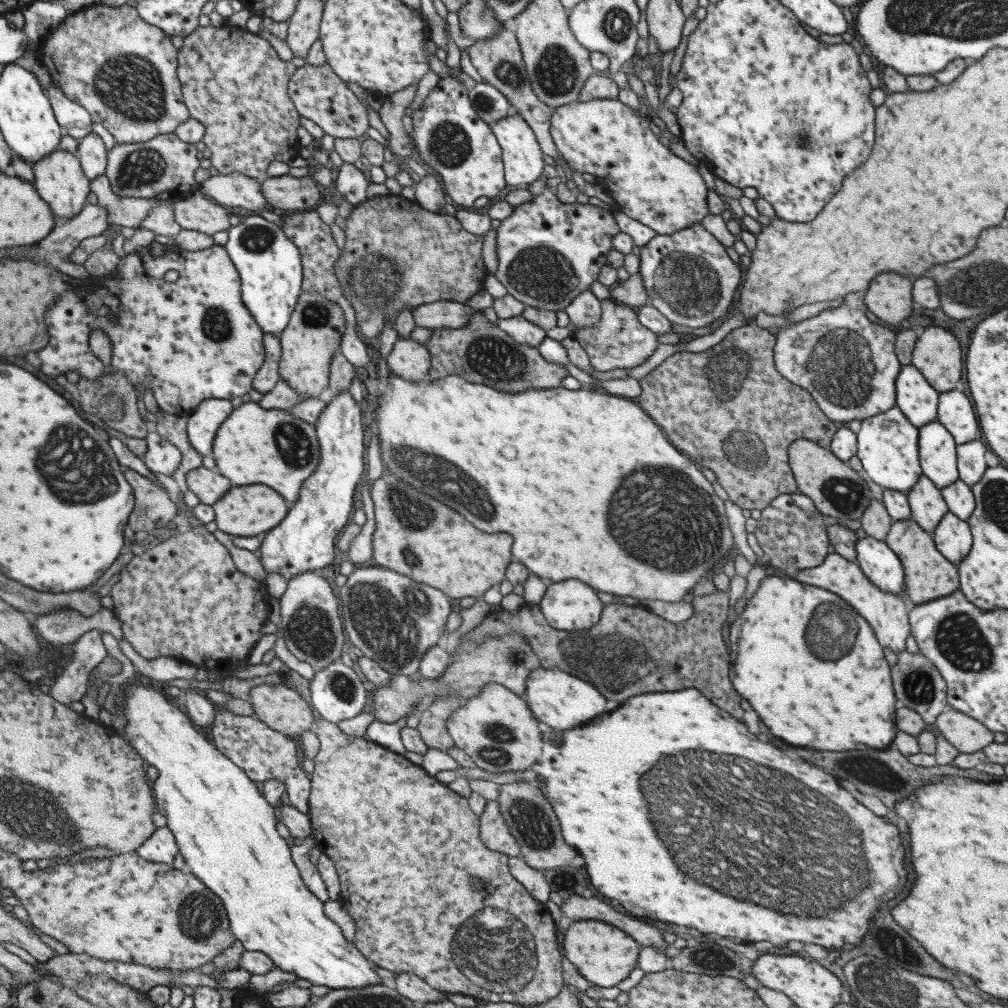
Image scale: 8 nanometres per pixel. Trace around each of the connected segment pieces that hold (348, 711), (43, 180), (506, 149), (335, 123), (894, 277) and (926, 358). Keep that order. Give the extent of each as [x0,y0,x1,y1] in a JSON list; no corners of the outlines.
[[309,661,369,723],[31,148,90,219],[490,113,543,188],[287,62,368,139],[864,274,911,329],[910,328,961,393]]

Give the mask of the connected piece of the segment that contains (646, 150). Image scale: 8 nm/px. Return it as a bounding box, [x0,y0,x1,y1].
[549,98,708,235]

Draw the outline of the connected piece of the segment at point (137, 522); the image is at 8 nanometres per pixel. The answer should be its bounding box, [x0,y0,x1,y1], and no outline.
[123,470,177,533]

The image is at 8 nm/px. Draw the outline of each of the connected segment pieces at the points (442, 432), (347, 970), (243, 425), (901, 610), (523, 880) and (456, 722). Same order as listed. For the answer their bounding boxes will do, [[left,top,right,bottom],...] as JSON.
[[373,370,733,603],[116,680,385,989],[212,401,320,504],[794,553,910,654],[508,856,550,903],[445,683,542,772]]

